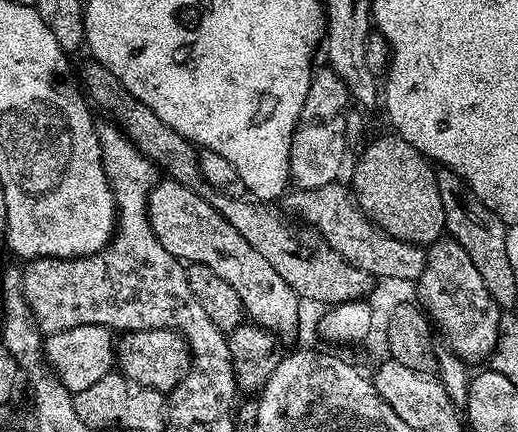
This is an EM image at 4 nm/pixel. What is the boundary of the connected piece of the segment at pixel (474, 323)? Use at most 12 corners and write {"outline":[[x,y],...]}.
{"outline":[[452,239],[427,249],[417,288],[454,353],[486,362],[501,310]]}

